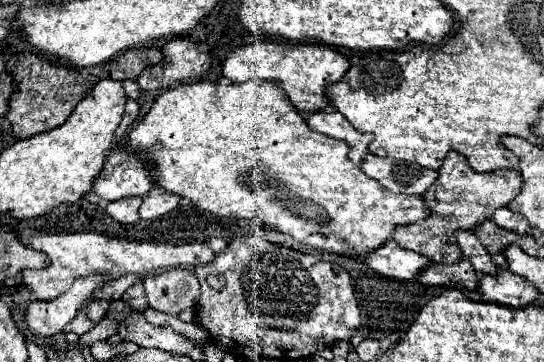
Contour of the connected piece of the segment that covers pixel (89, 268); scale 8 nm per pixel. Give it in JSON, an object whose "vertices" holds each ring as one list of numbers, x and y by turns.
{"vertices":[[95,232,39,236,39,238,33,238,33,248,45,252,51,260,51,266,45,270,23,270,25,286,33,294,37,294,39,300,55,300,59,294,71,288,73,280,89,276,89,274,103,274,111,280,117,280,125,274,145,276,153,270,163,270,163,268,207,264,215,258,213,250,201,242,173,246,173,244,161,244,161,242,133,242,133,240,109,238,105,234,95,234]]}

